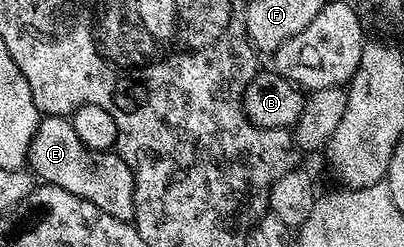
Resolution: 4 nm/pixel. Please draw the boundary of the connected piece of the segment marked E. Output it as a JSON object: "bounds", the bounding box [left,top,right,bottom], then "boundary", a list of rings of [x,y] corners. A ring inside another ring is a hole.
{"bounds":[28,116,134,221],"boundary":[[[43,116],[28,151],[28,169],[39,182],[64,187],[88,203],[96,203],[100,211],[108,211],[121,221],[134,220],[134,176],[124,159],[114,151],[92,151],[80,143],[76,127],[69,116]]]}

